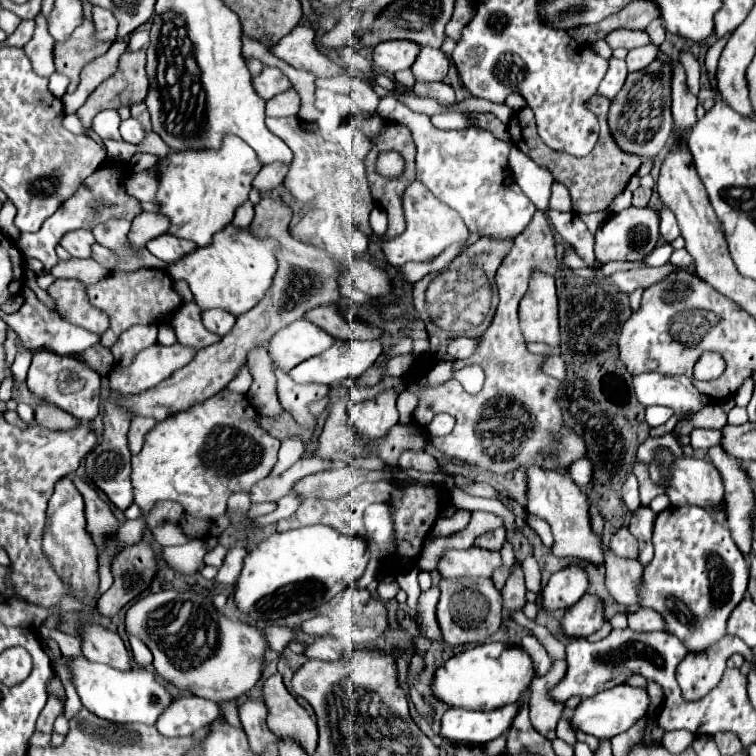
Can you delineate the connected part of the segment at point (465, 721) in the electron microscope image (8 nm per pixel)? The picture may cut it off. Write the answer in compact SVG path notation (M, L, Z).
M517 702L497 710L449 708L441 718L441 740L461 744L485 744L501 736L517 714Z

